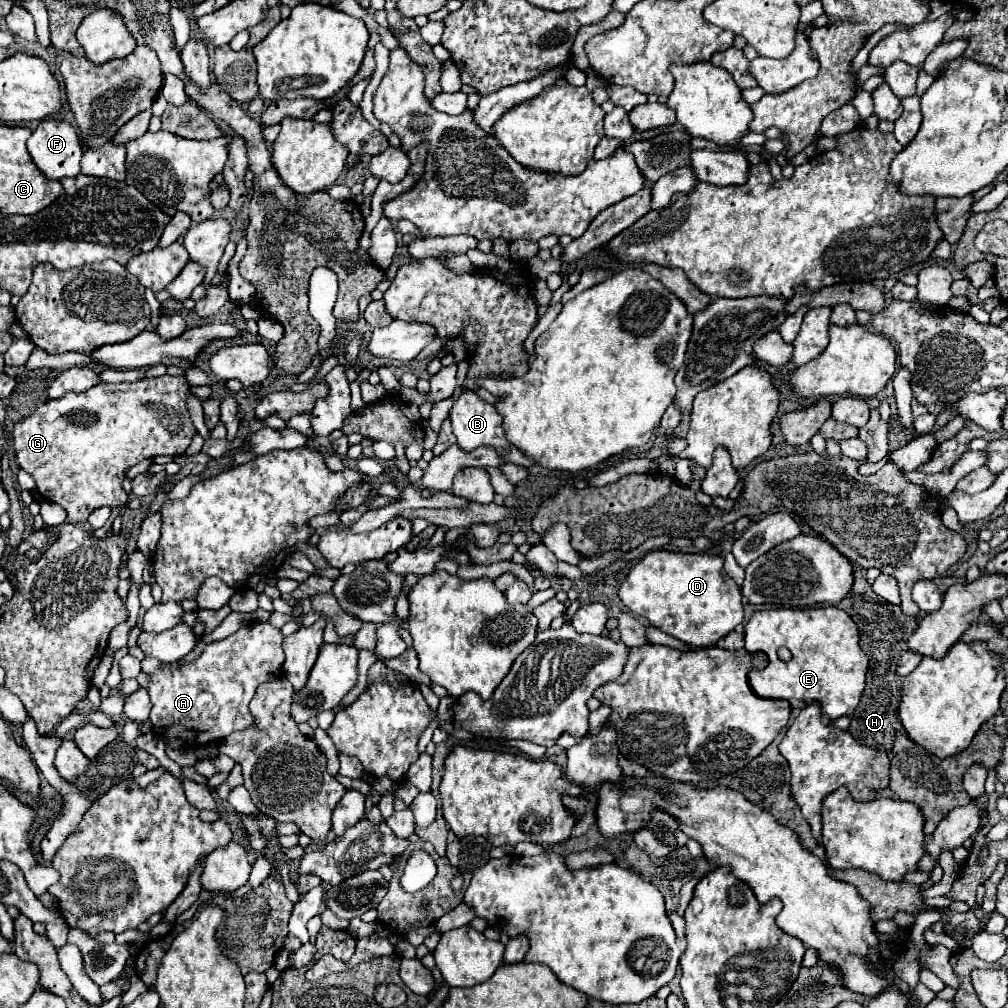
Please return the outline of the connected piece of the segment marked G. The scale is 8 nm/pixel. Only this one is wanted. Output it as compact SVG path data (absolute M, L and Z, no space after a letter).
M165 374L159 378L143 378L131 384L99 382L83 394L65 394L61 398L47 400L13 428L13 448L17 462L33 476L35 488L45 500L65 508L67 522L87 522L89 514L97 508L109 506L113 510L127 504L129 496L123 490L123 478L131 466L161 454L185 454L191 436L195 434L189 410L185 406L187 392L189 386L183 376Z

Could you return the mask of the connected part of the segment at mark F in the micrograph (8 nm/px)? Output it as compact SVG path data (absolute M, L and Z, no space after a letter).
M43 120L39 122L39 126L35 128L35 132L31 134L31 138L27 140L27 150L35 162L35 166L41 170L41 174L49 180L61 180L65 176L75 178L81 174L81 156L83 156L83 148L77 136L77 130L65 122L65 120Z

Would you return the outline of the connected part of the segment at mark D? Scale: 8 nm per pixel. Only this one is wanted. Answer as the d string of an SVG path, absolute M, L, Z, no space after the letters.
M653 550L645 554L629 572L625 582L619 588L619 598L627 606L629 612L635 616L647 618L653 626L679 638L681 642L693 648L709 648L723 636L727 636L735 626L743 622L743 604L741 604L741 590L723 570L721 556L709 554L681 554L681 552L667 552L667 550Z

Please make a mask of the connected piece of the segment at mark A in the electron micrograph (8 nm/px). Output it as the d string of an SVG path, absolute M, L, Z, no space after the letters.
M251 622L245 628L237 630L237 634L231 634L223 640L211 642L205 646L203 654L185 666L179 664L157 664L153 666L153 658L145 658L141 662L143 672L151 674L149 682L149 696L153 702L151 708L151 724L155 732L159 732L165 740L171 738L183 738L189 746L203 746L209 742L221 742L227 734L235 730L243 730L253 724L253 716L249 714L249 702L257 690L259 684L269 682L271 678L279 678L281 664L285 655L281 644L283 634L279 628L275 628L269 622Z

